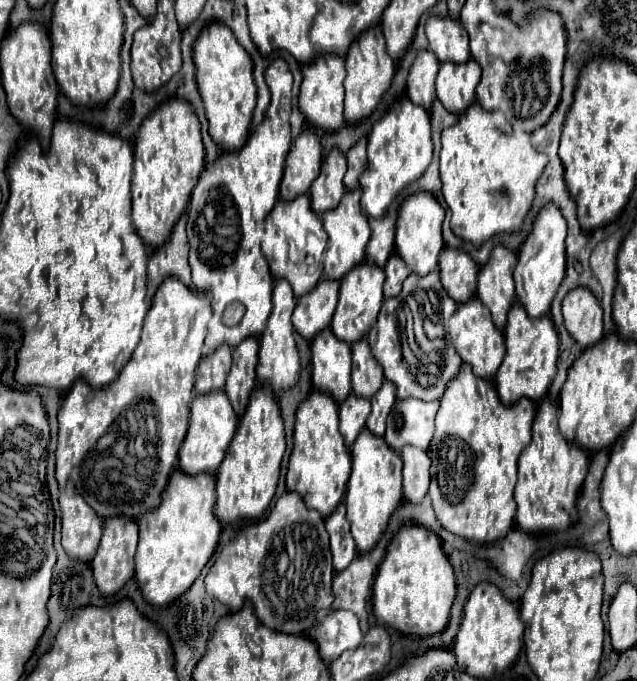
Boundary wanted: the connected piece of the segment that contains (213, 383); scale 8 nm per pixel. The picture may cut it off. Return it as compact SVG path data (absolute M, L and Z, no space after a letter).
M222 344L212 354L200 360L200 366L196 370L196 382L194 382L194 390L198 394L208 394L212 390L224 388L232 362L230 356L232 356L232 348L228 344Z

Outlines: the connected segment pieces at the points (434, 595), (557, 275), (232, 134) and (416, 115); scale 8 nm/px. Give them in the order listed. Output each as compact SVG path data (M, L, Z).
M400 526L374 578L372 612L376 620L402 634L430 636L446 628L454 596L454 572L440 538L424 526Z
M544 206L534 222L532 230L526 236L524 244L518 250L518 264L514 270L516 282L516 298L528 310L532 318L540 318L548 314L550 304L562 284L564 270L566 270L566 254L564 254L564 240L566 240L566 222L556 206Z
M212 22L202 28L192 46L192 60L196 66L196 82L204 100L210 122L212 140L224 150L240 150L248 138L252 112L256 106L256 86L252 80L252 60L248 52L236 42L236 36L222 22Z
M408 98L396 100L392 104L392 108L372 126L372 130L368 134L368 164L360 176L360 188L364 190L364 194L362 194L364 214L368 214L372 218L380 218L386 212L386 208L390 206L390 202L394 200L394 196L404 186L408 186L410 182L414 182L416 178L420 178L424 174L430 160L432 160L432 140L430 140L430 114L428 114L428 110L408 102Z

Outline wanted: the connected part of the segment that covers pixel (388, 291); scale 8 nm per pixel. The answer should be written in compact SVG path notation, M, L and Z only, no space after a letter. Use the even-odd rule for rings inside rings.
M392 254L392 258L388 258L386 266L384 266L384 272L386 272L386 282L384 282L384 298L392 298L392 296L398 296L400 294L400 288L402 288L402 282L408 278L410 270L408 266L404 264L404 260L398 256L398 254Z

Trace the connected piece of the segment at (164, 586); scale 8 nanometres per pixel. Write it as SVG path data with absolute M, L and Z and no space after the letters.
M174 470L160 506L138 518L140 542L136 550L136 580L146 602L154 606L170 604L192 586L192 582L212 558L222 528L214 512L214 488L214 474L188 476L180 470Z

